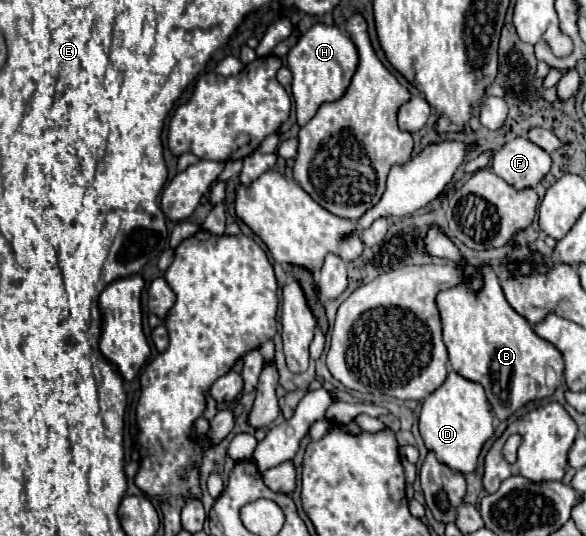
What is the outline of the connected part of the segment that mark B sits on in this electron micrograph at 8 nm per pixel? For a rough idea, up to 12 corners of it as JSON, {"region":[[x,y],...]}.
{"region":[[482,292],[438,294],[452,370],[502,422],[552,396],[564,360],[510,308]]}

